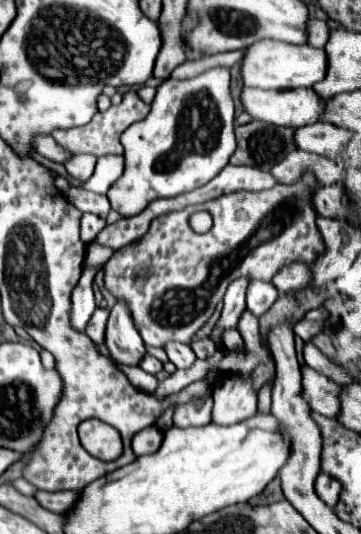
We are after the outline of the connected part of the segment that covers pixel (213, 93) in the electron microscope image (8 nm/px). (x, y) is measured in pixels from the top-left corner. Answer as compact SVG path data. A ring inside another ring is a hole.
M216 66L194 78L164 80L150 114L124 130L122 146L124 174L106 194L112 210L122 216L140 214L152 200L172 198L210 182L236 150L228 68Z

